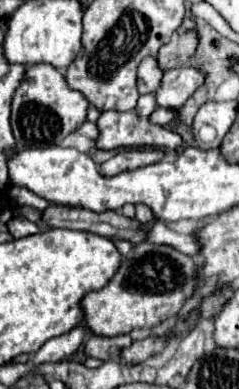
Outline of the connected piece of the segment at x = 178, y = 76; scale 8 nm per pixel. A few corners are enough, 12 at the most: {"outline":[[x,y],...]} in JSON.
{"outline":[[193,67],[171,69],[155,93],[157,105],[179,111],[201,83]]}

